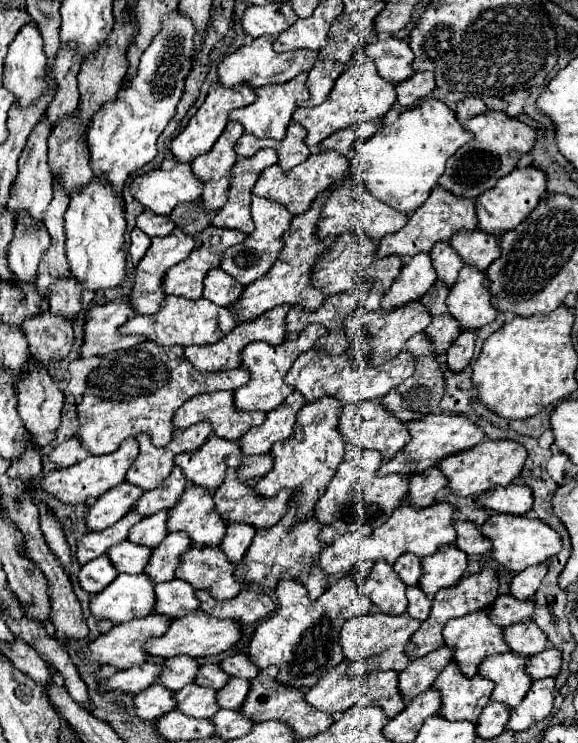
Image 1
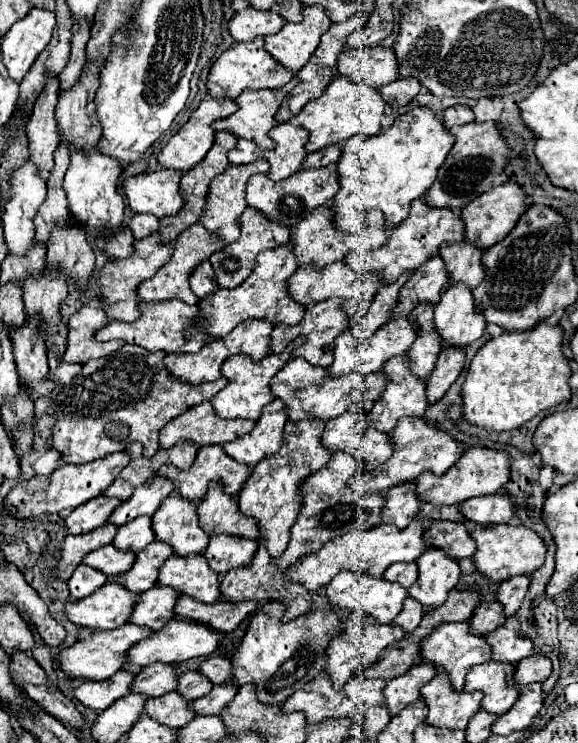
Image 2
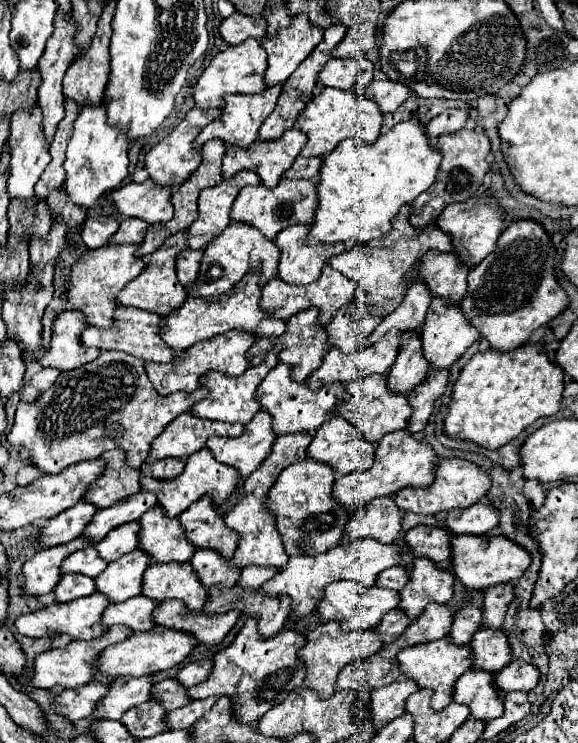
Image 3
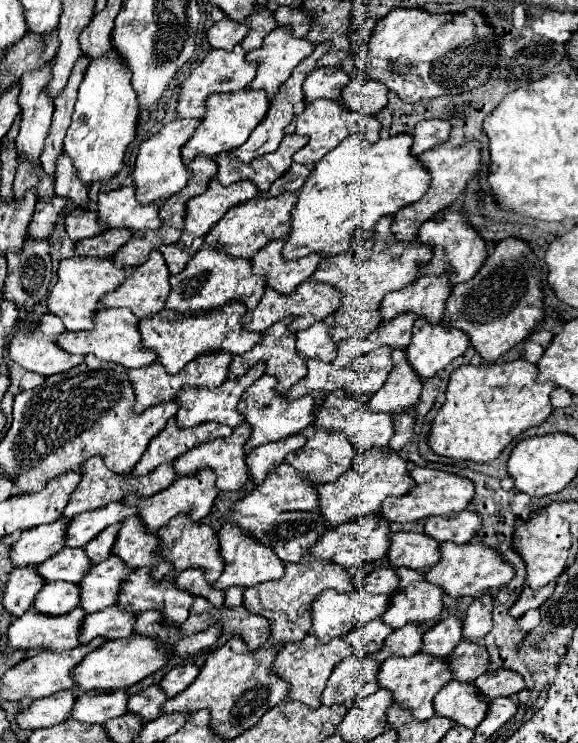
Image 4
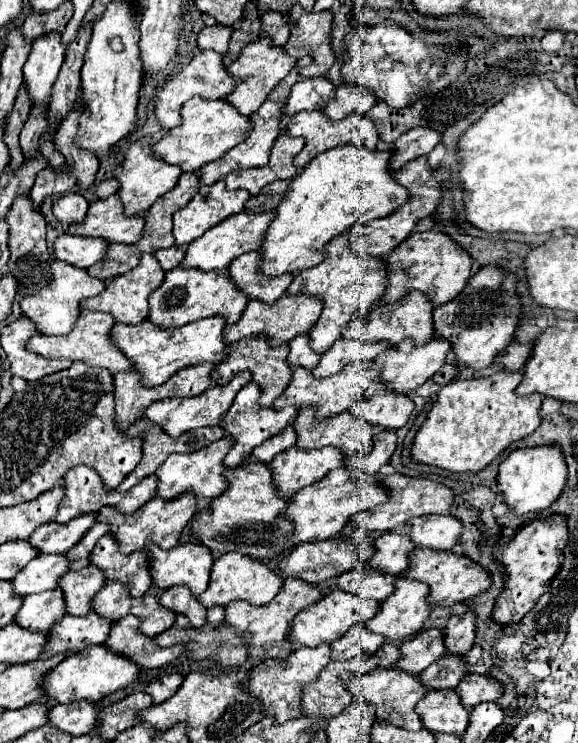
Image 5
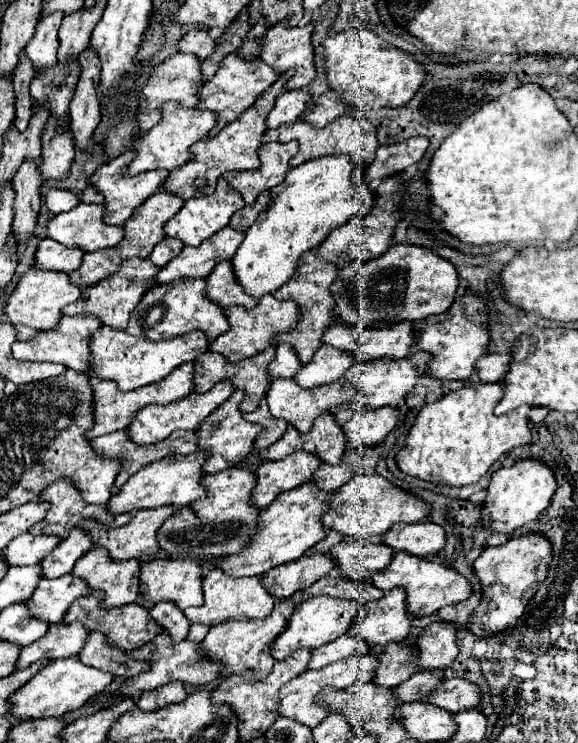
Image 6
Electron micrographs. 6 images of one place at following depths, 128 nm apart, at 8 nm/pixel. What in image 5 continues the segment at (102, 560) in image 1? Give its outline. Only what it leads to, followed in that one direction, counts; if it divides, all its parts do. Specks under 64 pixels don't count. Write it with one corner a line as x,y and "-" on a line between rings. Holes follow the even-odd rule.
56,588
24,596
24,604
16,614
16,624
30,630
46,632
52,624
56,624
56,620
62,620
64,616
64,594
60,592
60,588

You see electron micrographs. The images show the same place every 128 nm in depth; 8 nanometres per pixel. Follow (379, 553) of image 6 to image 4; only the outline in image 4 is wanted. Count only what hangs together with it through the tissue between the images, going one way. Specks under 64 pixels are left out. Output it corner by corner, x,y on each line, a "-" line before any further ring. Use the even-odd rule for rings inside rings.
396,532
390,536
388,560
392,566
408,566
426,572
440,562
440,542
424,536
424,532

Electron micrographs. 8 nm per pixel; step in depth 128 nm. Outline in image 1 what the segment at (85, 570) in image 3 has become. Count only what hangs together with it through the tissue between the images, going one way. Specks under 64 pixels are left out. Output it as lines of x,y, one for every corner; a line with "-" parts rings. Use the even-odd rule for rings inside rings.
126,540
126,542
110,548
108,556
118,572
142,574
152,556
152,548
142,546
142,544
132,544
130,540

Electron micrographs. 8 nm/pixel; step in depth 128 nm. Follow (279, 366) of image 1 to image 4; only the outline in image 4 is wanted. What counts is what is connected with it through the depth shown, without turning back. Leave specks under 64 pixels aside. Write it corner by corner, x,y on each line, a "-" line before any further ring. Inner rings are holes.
258,362
254,368
250,368
244,376
238,376
238,378
230,378
226,380
222,386
216,386
216,388
182,388
182,392
178,394
178,402
180,402
180,408
178,408
178,426
180,428
192,428
192,426
198,426
202,422
220,422
220,424
228,424
232,428
240,426
244,422
244,416
240,416
240,410
238,410
238,402
240,402
240,394
244,394
244,390
248,386
252,386
260,376
264,376
266,372
266,364
264,362

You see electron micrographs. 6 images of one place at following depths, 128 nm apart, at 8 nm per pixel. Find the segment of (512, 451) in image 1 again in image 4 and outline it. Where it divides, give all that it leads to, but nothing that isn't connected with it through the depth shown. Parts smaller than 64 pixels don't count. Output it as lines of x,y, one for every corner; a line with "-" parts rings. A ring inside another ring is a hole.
416,466
410,476
416,480
416,486
406,492
404,496
398,498
388,498
382,502
380,514
382,518
390,520
390,522
416,522
416,520
424,520
428,516
450,516
450,514
458,514
462,510
466,510
466,506
470,506
472,496
474,496
474,484
468,478
444,472
444,470
436,470
436,468
422,468

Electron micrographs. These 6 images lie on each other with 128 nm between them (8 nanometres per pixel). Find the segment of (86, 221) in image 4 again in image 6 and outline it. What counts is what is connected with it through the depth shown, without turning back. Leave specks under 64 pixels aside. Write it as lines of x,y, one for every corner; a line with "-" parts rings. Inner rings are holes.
52,188
48,190
46,194
46,206
52,214
60,214
60,212
68,212
72,208
76,208
80,204
80,198
74,194
74,192
68,192
68,190
58,190
58,188

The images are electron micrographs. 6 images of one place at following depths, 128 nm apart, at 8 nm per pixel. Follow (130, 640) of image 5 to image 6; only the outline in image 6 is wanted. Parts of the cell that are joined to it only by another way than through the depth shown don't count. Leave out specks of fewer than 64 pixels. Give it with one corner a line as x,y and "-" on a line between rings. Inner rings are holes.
90,632
88,642
78,658
88,666
112,672
114,676
132,678
148,670
148,664
144,664
144,660
132,660
128,652
116,648
114,644
108,644
108,636
104,636
104,632

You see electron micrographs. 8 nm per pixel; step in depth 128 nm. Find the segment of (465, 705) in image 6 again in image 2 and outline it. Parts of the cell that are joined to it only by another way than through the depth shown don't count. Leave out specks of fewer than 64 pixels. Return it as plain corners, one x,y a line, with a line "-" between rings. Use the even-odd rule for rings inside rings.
534,654
520,660
520,664
516,664
514,678
518,686
526,686
532,682
544,682
550,676
550,672
552,672
550,658
542,654

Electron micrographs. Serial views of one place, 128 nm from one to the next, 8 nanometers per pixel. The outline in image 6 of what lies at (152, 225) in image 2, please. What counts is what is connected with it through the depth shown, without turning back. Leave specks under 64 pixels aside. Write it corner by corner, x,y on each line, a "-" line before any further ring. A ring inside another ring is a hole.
42,240
36,252
36,268
40,270
58,270
58,272
74,272
80,268
86,252
78,248
64,248
64,244
56,240

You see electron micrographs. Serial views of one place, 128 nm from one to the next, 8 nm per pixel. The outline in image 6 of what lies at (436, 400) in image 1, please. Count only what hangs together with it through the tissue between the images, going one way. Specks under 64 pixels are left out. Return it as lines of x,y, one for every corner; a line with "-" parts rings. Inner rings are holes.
332,414
318,416
312,432
308,434
300,434
296,432
296,428
288,426
286,434
276,444
260,452
260,458
280,460
296,450
308,450
328,464
340,464
342,456
346,454
346,440
340,432
340,426
336,424
336,418

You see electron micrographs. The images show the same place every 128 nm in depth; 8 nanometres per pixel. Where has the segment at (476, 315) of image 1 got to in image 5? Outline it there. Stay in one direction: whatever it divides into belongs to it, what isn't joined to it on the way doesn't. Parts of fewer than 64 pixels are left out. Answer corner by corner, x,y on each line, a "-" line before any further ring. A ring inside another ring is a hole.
432,338
428,340
428,344
414,348
412,340
402,340
400,344
392,346
390,350
384,350
380,356
376,356
376,364
380,364
380,378
386,380
390,384
392,390
396,392
410,392
414,388
418,388
420,384
424,384
426,380
430,380
444,364
446,364
446,356
452,350
452,346
444,340
444,338

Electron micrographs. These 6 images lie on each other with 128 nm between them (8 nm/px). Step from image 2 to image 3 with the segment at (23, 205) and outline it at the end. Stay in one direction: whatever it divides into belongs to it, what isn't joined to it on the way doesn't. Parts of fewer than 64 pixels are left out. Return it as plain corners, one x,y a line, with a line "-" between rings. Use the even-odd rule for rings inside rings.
36,106
34,112
16,112
16,116
12,116
10,122
10,152
12,152
12,160
10,160
10,170
8,170
8,196
12,200
30,200
34,198
34,186
40,180
40,174
44,172
44,168
50,162
50,154
48,148
44,144
44,136
42,136
42,126
40,126
40,118
42,112

